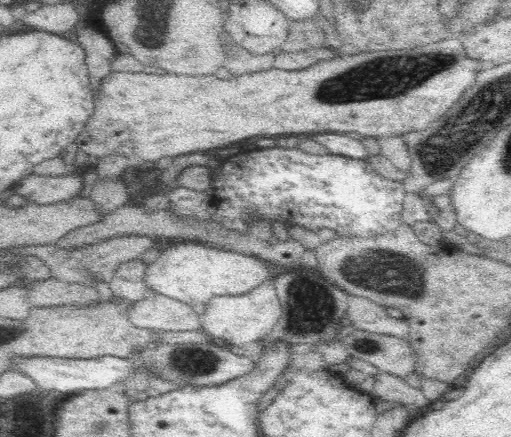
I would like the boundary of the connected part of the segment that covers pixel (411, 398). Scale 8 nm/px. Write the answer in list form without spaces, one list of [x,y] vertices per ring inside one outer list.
[[[378,371],[373,378],[372,394],[378,402],[392,401],[395,404],[411,407],[415,413],[428,406],[429,400],[425,398],[421,389],[414,388],[399,376]]]

